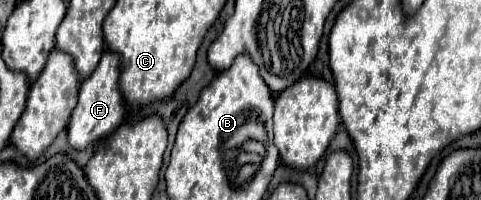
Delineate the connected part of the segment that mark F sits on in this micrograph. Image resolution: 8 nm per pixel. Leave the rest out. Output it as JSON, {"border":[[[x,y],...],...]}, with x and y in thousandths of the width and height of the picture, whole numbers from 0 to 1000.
{"border":[[[218,250],[198,360],[173,400],[168,450],[164,450],[164,510],[148,570],[139,670],[143,670],[143,720],[152,740],[173,750],[185,720],[198,720],[202,700],[227,680],[252,620],[256,570],[260,570],[260,520],[247,460],[247,380],[252,380],[252,350],[243,310],[243,270],[235,270],[231,250]]]}

